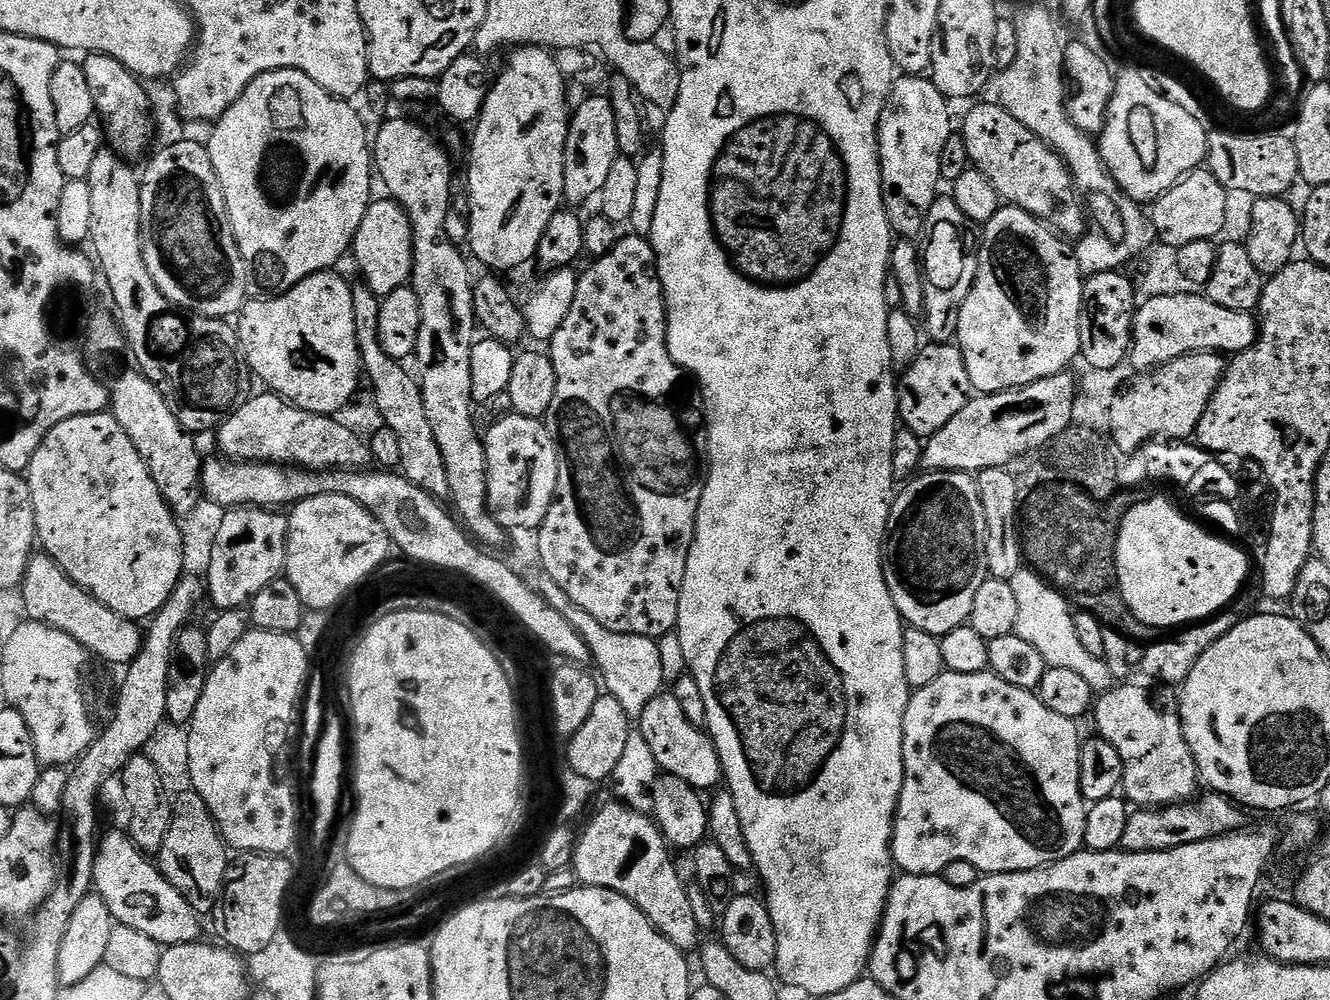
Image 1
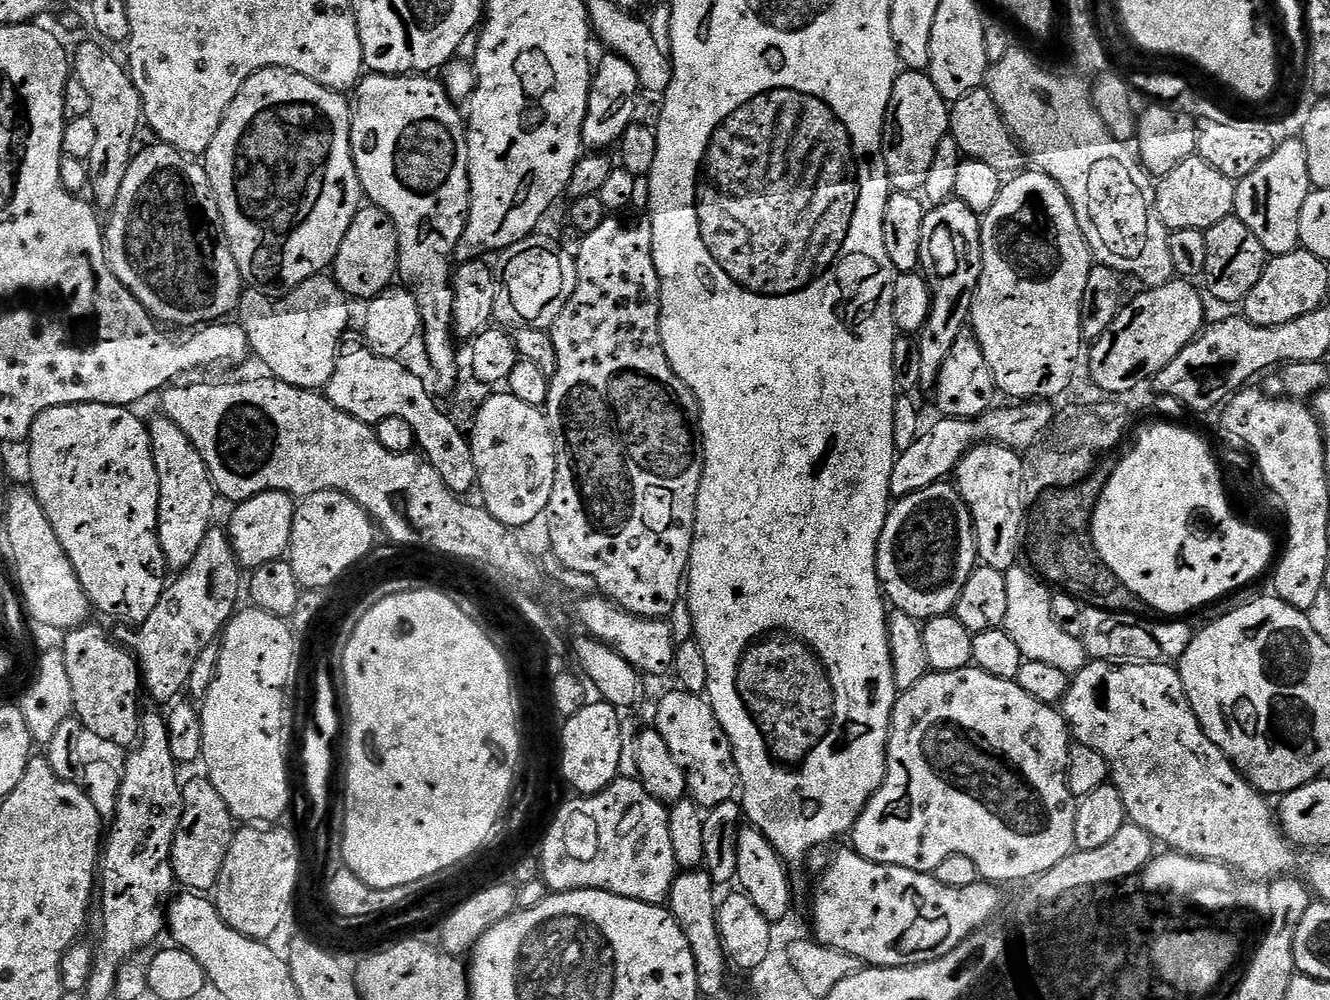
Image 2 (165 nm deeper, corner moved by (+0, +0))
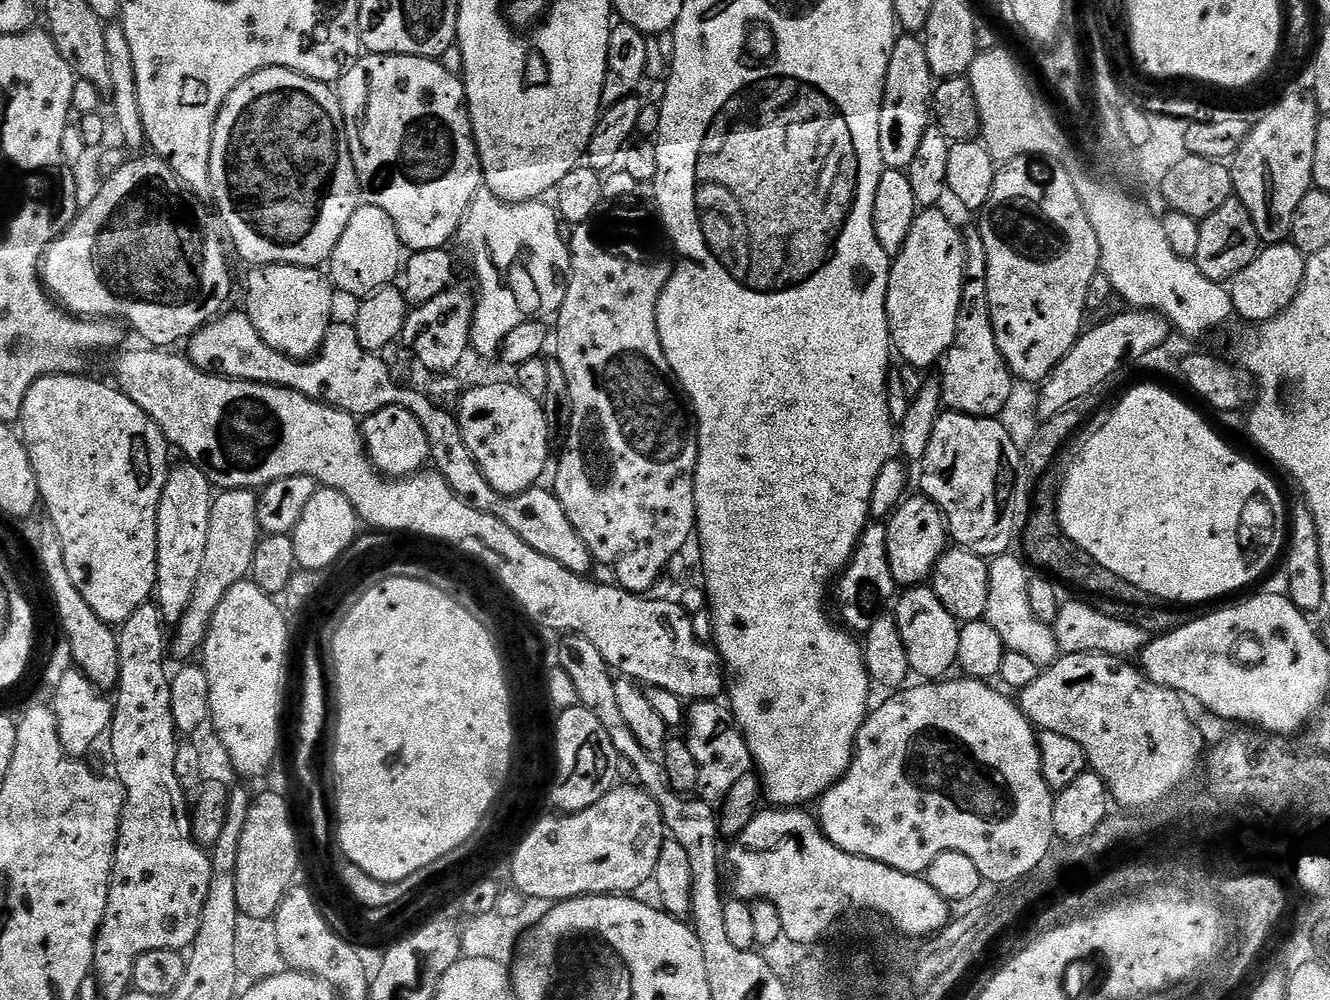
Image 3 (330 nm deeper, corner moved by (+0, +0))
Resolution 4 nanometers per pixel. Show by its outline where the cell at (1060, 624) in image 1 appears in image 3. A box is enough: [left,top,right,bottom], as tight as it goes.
[986,554,1062,670]

